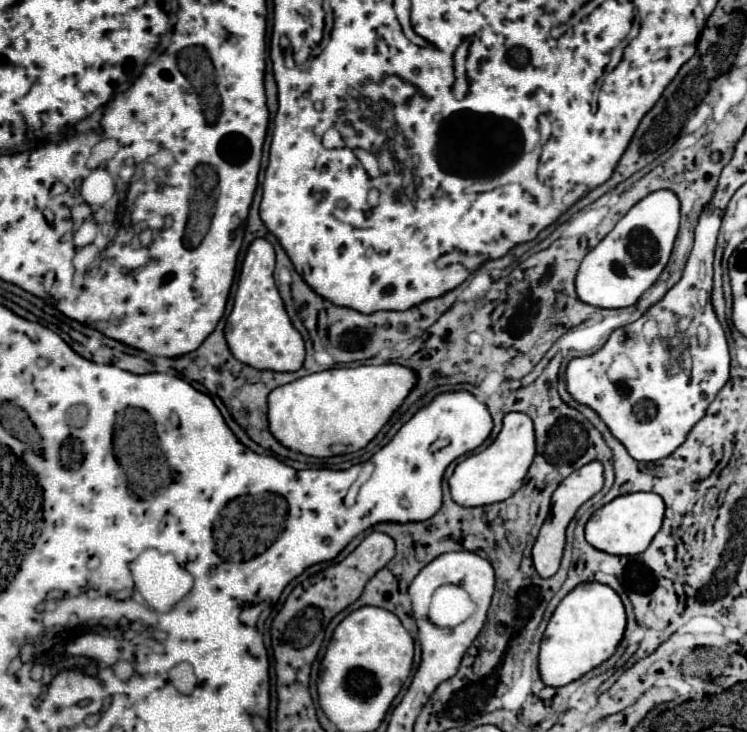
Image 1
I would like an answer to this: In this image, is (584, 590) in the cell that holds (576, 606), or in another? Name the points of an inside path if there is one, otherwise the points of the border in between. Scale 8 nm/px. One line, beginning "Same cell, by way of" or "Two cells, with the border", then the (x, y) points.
Same cell, by way of (584, 599)

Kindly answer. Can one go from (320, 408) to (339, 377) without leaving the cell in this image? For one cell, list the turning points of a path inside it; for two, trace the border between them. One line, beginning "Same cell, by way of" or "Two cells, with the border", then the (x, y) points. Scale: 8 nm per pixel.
Same cell, by way of (342, 400)

